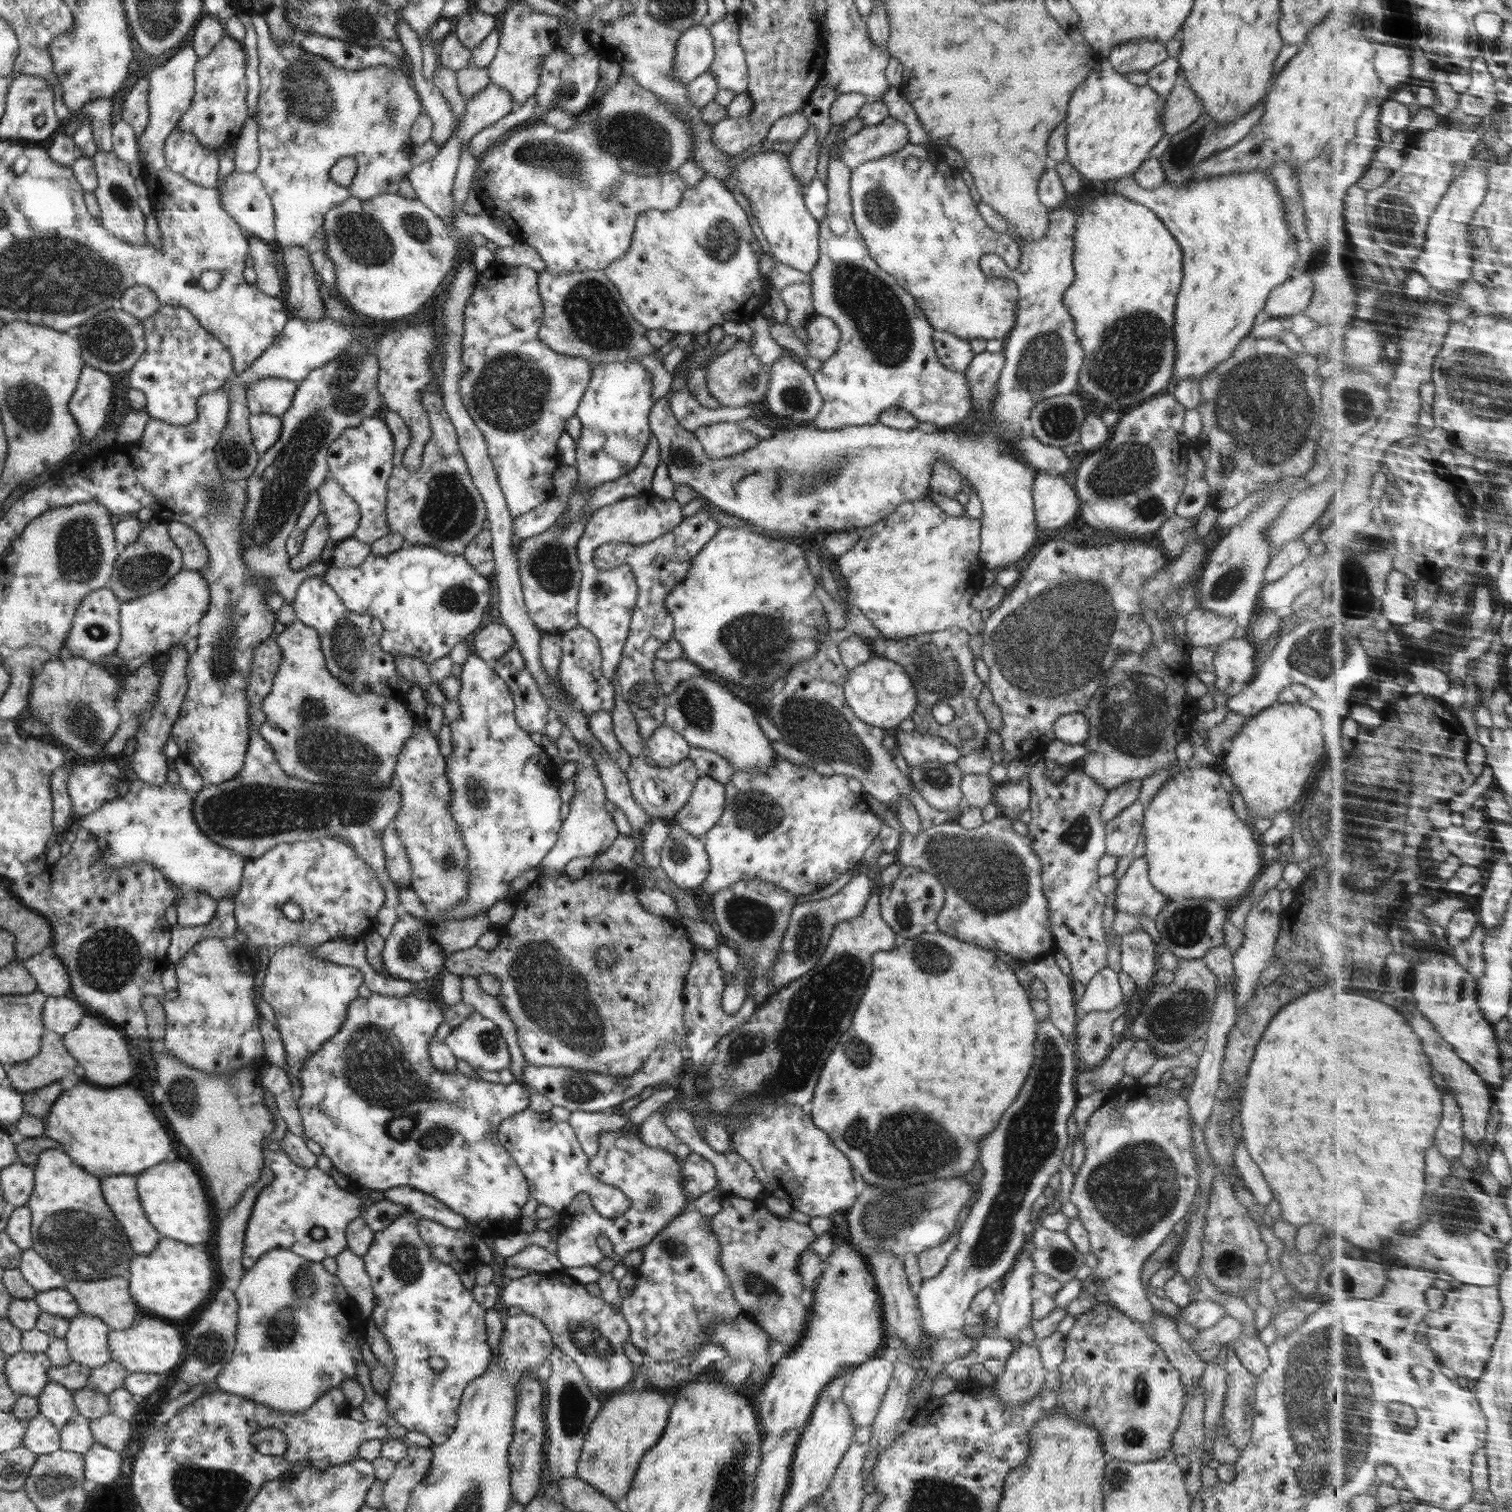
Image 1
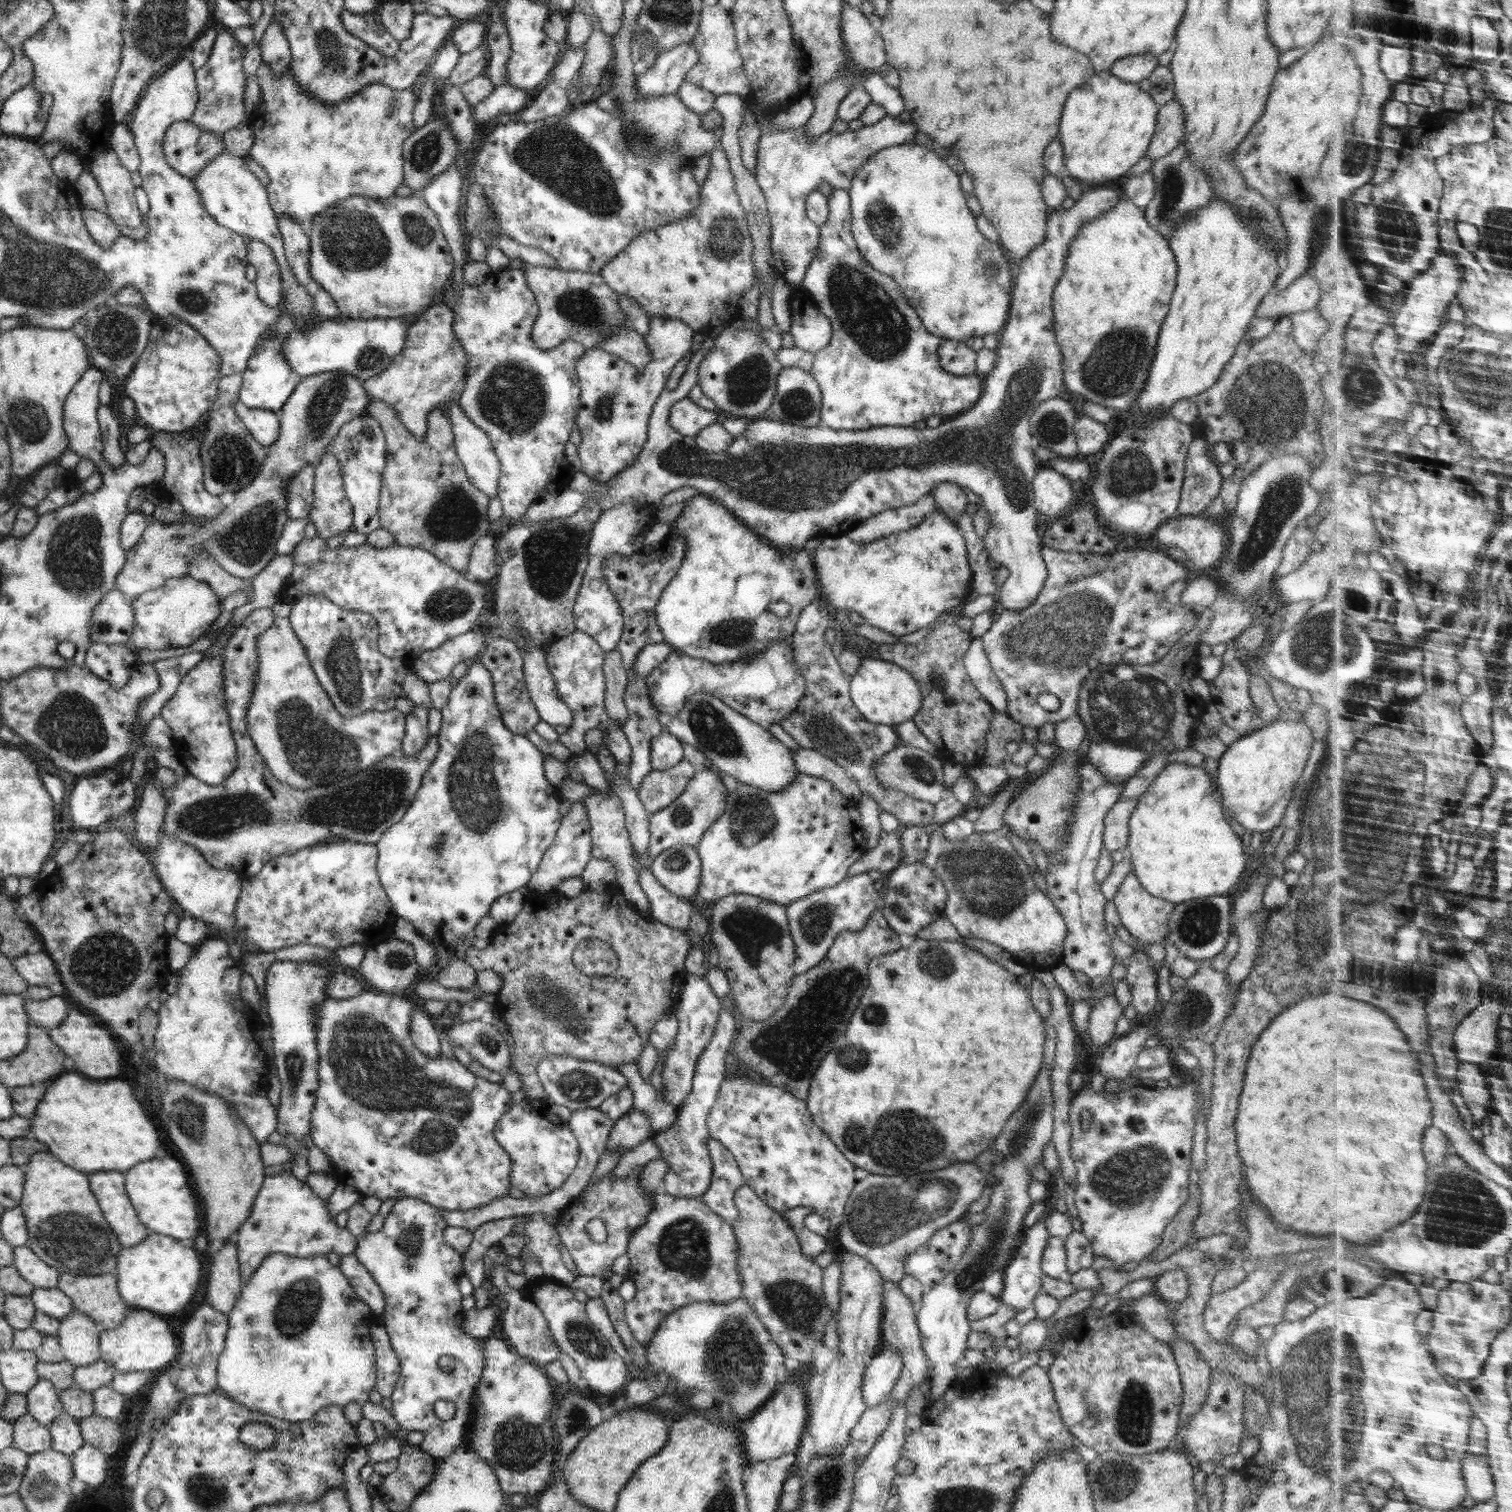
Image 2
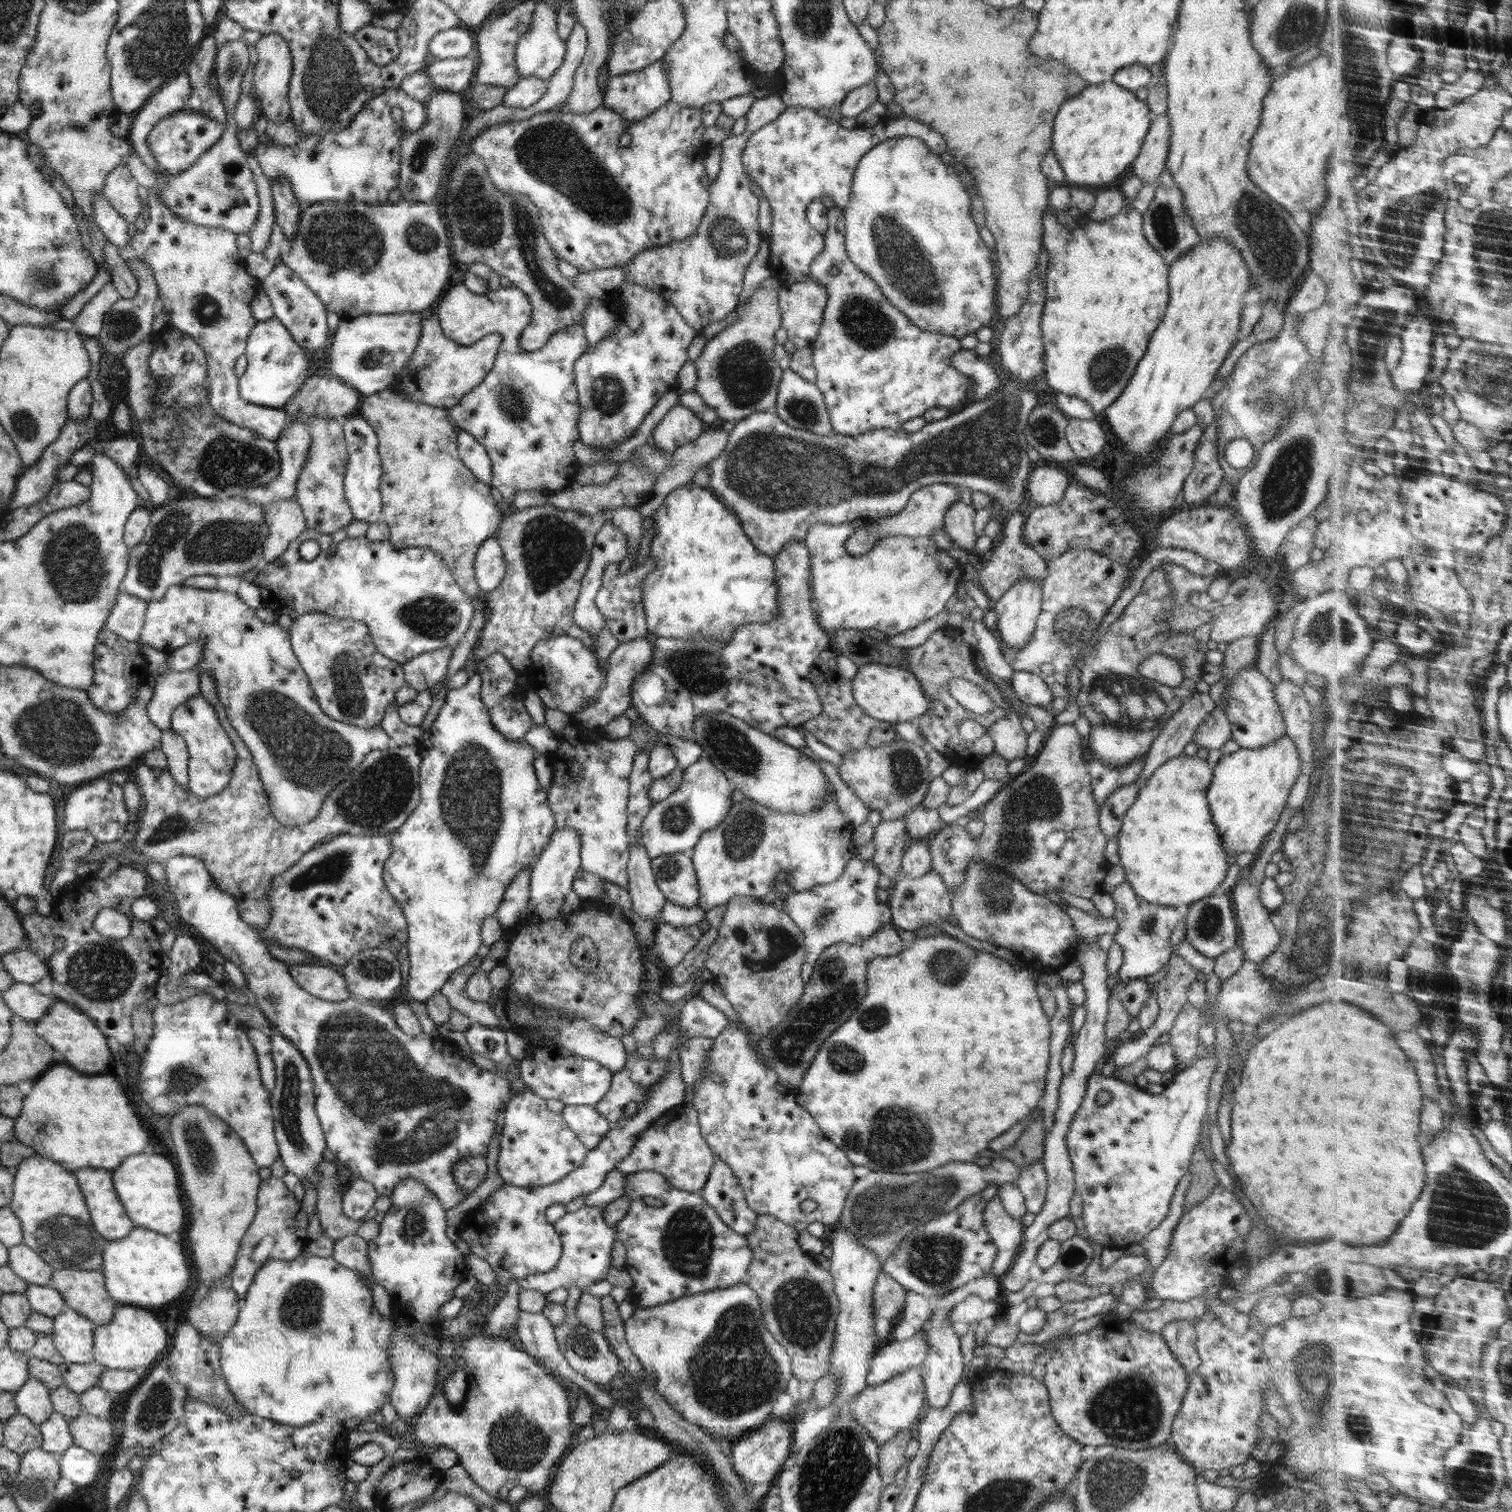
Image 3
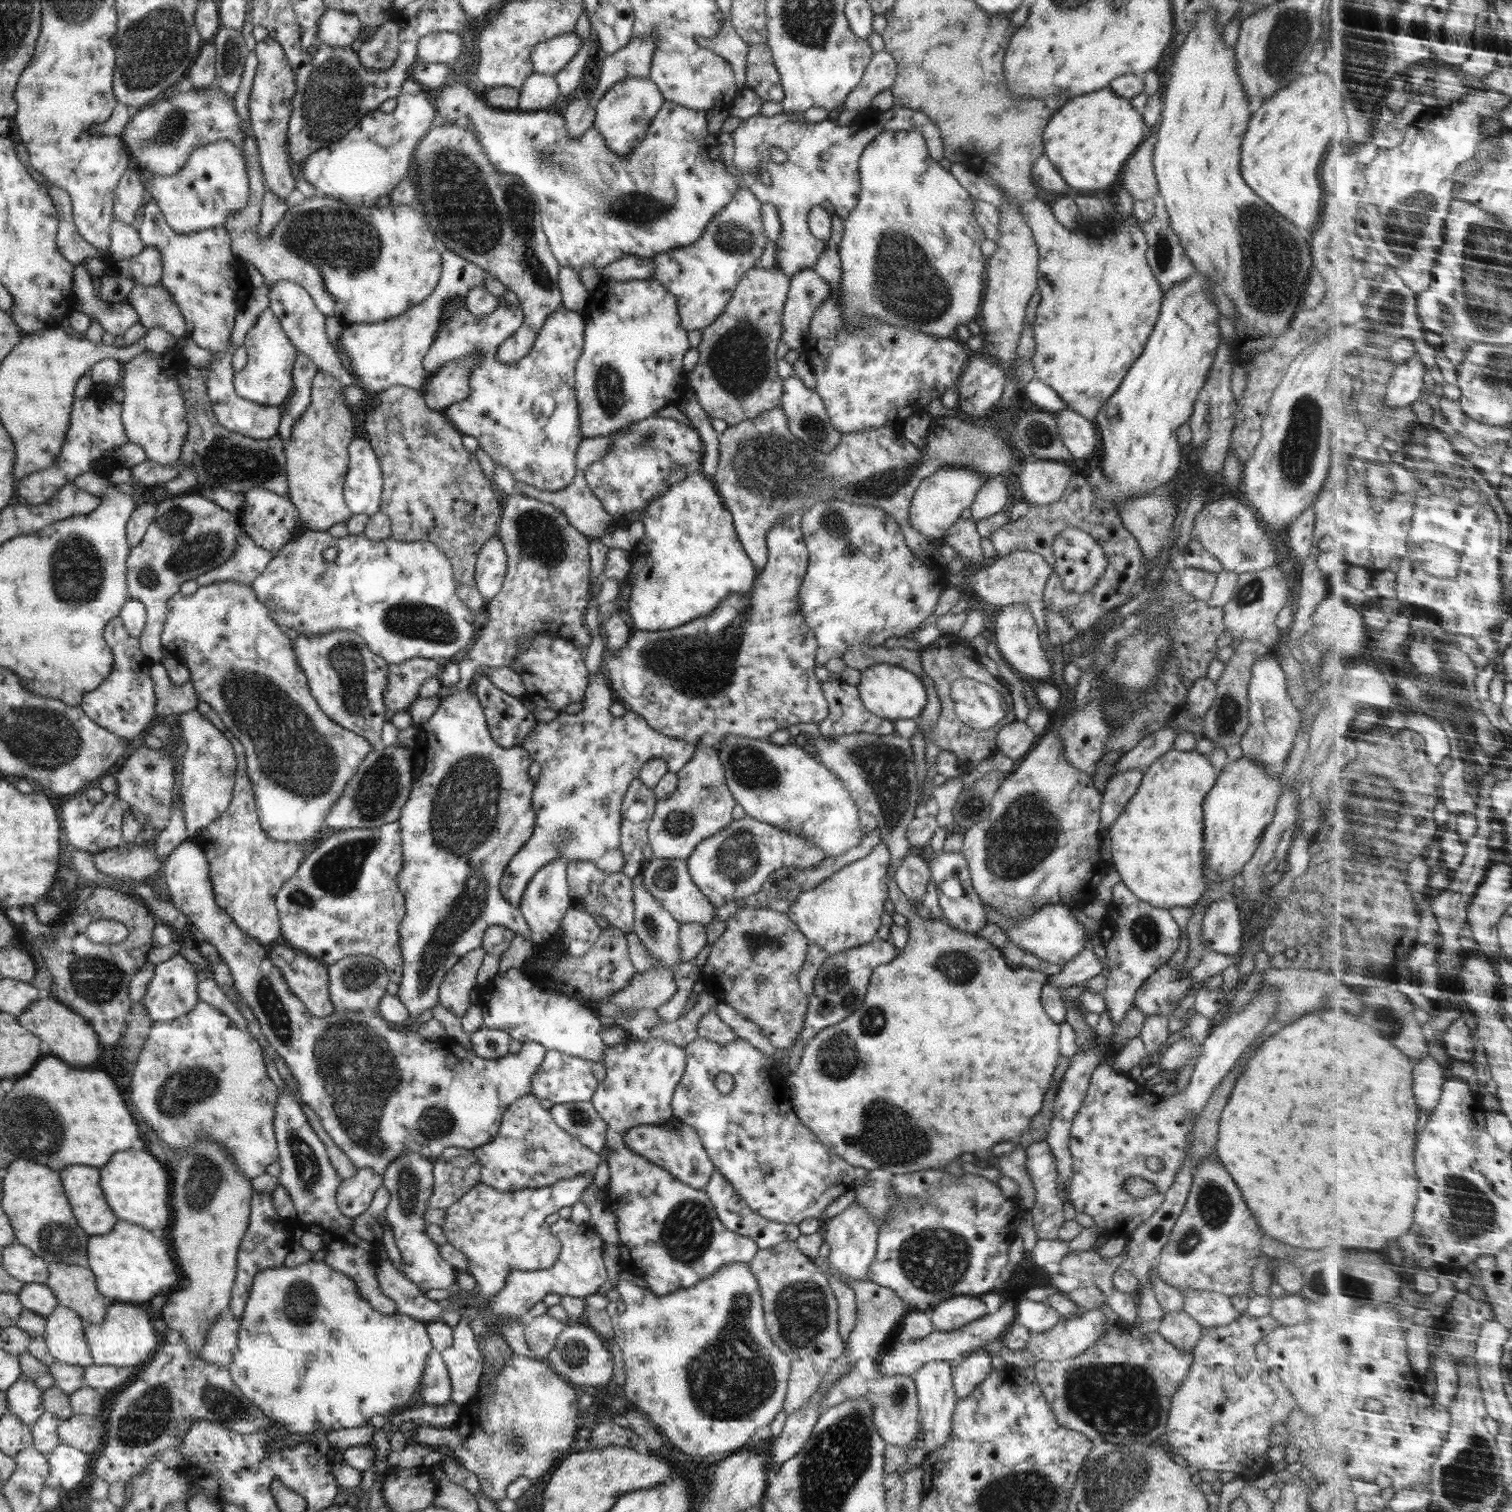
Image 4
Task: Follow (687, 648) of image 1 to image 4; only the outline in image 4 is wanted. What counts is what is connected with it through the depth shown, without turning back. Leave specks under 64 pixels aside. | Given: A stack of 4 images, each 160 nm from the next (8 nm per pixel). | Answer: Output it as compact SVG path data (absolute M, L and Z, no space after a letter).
M701 472L691 473L675 482L666 492L649 502L641 516L644 536L635 544L627 574L630 598L625 612L633 630L668 630L710 614L715 606L731 594L751 591L760 572L752 564L738 540L733 516L723 504L713 482Z

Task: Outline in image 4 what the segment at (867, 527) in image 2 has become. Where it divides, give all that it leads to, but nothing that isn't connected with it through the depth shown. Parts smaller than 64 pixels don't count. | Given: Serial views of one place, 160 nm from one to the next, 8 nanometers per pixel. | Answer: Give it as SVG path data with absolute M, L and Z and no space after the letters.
M944 466L918 485L909 506L910 524L929 540L945 537L948 529L968 508L987 480L964 466Z

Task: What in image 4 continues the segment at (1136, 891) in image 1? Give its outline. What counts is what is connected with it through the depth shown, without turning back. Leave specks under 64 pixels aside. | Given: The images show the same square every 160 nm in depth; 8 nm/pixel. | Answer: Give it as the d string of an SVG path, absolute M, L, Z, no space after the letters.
M1122 881L1113 886L1113 895L1107 907L1108 914L1101 924L1099 937L1106 947L1105 960L1110 973L1101 996L1116 1025L1121 1024L1126 1013L1135 1006L1136 993L1142 983L1177 951L1181 932L1172 919L1171 910L1144 902Z

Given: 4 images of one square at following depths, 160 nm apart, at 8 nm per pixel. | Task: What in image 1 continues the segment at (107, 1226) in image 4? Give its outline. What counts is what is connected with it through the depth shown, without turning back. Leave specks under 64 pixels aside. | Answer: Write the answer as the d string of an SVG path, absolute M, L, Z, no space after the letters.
M132 1175L106 1176L100 1179L106 1204L120 1221L131 1247L138 1254L150 1254L161 1234L148 1221L138 1199L138 1184Z

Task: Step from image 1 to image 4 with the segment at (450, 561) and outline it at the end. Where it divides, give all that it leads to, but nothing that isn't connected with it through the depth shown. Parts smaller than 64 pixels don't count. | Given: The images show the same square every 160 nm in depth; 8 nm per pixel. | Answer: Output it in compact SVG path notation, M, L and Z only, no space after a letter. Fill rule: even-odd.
M300 529L300 532L281 546L279 552L272 555L266 570L263 570L252 581L251 589L255 592L256 598L267 608L268 614L275 620L275 623L282 629L292 628L298 634L328 634L337 628L349 630L359 634L366 641L368 648L374 651L374 654L381 656L388 663L401 663L411 658L430 658L438 659L442 662L457 660L468 651L474 639L476 638L476 616L461 601L456 594L456 585L453 579L453 568L445 554L433 542L423 540L414 542L404 542L394 539L392 536L384 540L370 540L363 533L346 535L342 538L330 536L328 531L313 531ZM330 546L338 548L337 558L335 561L326 562L322 557L322 552Z

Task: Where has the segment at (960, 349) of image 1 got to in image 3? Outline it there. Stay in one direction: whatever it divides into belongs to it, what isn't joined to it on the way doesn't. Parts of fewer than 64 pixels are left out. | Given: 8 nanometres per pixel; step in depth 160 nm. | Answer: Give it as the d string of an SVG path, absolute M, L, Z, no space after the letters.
M972 349L959 350L951 360L953 365L966 376L971 377L971 382L976 390L972 400L986 400L1004 385L999 375L984 360L980 359Z

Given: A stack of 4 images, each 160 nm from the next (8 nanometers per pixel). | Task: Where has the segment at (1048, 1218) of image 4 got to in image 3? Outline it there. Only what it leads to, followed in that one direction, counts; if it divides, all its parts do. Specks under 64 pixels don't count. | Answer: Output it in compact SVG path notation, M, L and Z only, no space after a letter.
M1034 1162L1021 1170L1016 1186L1025 1199L1027 1212L1038 1215L1043 1209L1047 1194L1047 1174L1042 1162Z

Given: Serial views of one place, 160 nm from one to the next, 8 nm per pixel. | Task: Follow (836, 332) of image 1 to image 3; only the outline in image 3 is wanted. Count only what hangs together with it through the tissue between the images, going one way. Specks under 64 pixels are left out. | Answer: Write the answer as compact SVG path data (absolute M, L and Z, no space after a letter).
M808 276L804 282L783 285L777 295L781 310L781 327L786 329L788 340L793 342L796 348L812 347L823 322L823 312L827 303L826 289Z

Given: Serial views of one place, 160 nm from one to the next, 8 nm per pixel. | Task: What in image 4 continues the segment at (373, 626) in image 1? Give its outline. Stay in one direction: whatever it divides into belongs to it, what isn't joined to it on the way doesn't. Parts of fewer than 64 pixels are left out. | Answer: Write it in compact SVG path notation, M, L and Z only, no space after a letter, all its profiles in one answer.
M341 628L328 634L300 634L293 641L293 651L306 675L311 696L322 712L336 724L366 739L372 751L381 748L382 724L390 718L384 705L389 663L374 654L359 634Z

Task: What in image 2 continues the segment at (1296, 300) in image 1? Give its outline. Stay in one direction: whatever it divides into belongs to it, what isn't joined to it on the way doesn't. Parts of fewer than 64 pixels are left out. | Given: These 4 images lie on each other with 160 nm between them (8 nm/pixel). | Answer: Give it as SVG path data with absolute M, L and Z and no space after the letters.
M1312 273L1296 278L1282 290L1272 290L1262 298L1255 316L1281 318L1316 308L1321 297L1319 282Z

